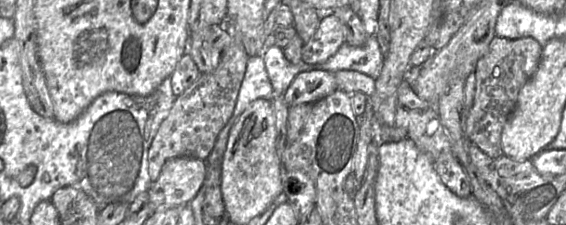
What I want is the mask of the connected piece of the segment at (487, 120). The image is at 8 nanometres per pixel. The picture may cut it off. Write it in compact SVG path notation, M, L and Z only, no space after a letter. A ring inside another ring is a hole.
M495 36L487 52L478 60L473 106L466 111L465 131L470 140L492 158L503 155L501 135L512 114L521 88L534 75L542 56L542 46L533 38L507 39Z

